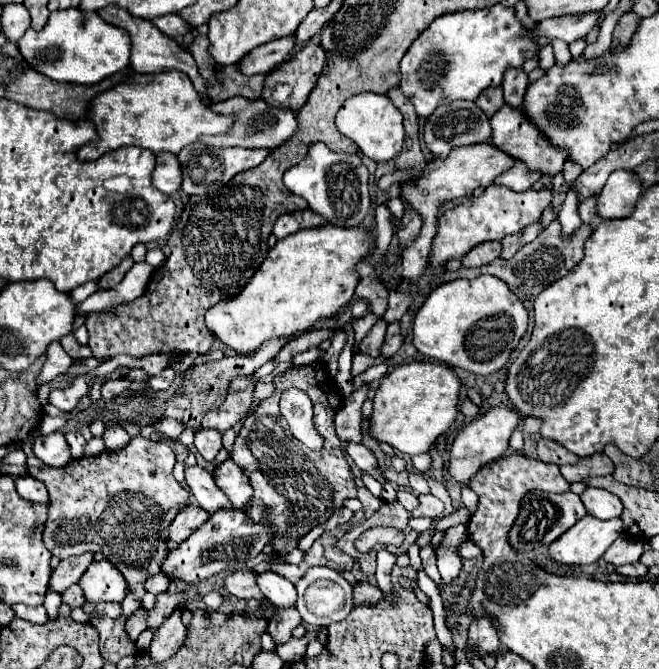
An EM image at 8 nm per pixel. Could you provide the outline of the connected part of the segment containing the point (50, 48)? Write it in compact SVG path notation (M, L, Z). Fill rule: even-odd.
M66 9L50 13L48 25L42 31L28 29L18 41L22 57L36 71L44 73L54 81L94 85L102 79L128 67L130 57L130 37L126 31L106 23L100 15L82 13L80 9Z

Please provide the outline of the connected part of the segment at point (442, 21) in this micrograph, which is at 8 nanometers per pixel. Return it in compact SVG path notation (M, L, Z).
M498 3L490 9L476 9L476 11L456 11L442 17L436 17L428 29L420 33L420 37L410 45L406 55L400 61L402 83L400 89L404 95L414 103L418 117L428 117L438 105L452 103L456 99L474 101L480 91L486 87L496 87L502 83L502 75L508 67L522 67L522 63L538 51L538 43L526 37L526 29L514 17L512 7L504 7Z

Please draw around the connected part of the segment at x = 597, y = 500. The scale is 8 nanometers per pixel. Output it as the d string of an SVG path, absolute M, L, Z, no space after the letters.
M588 487L582 495L580 495L588 515L598 517L598 519L614 519L620 517L622 513L622 503L616 495L610 495L604 489L596 489L596 487Z

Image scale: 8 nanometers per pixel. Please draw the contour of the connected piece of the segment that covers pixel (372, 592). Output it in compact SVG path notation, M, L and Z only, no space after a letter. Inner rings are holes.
M358 581L354 585L354 603L356 605L374 605L380 601L380 597L382 597L382 591L368 581Z

